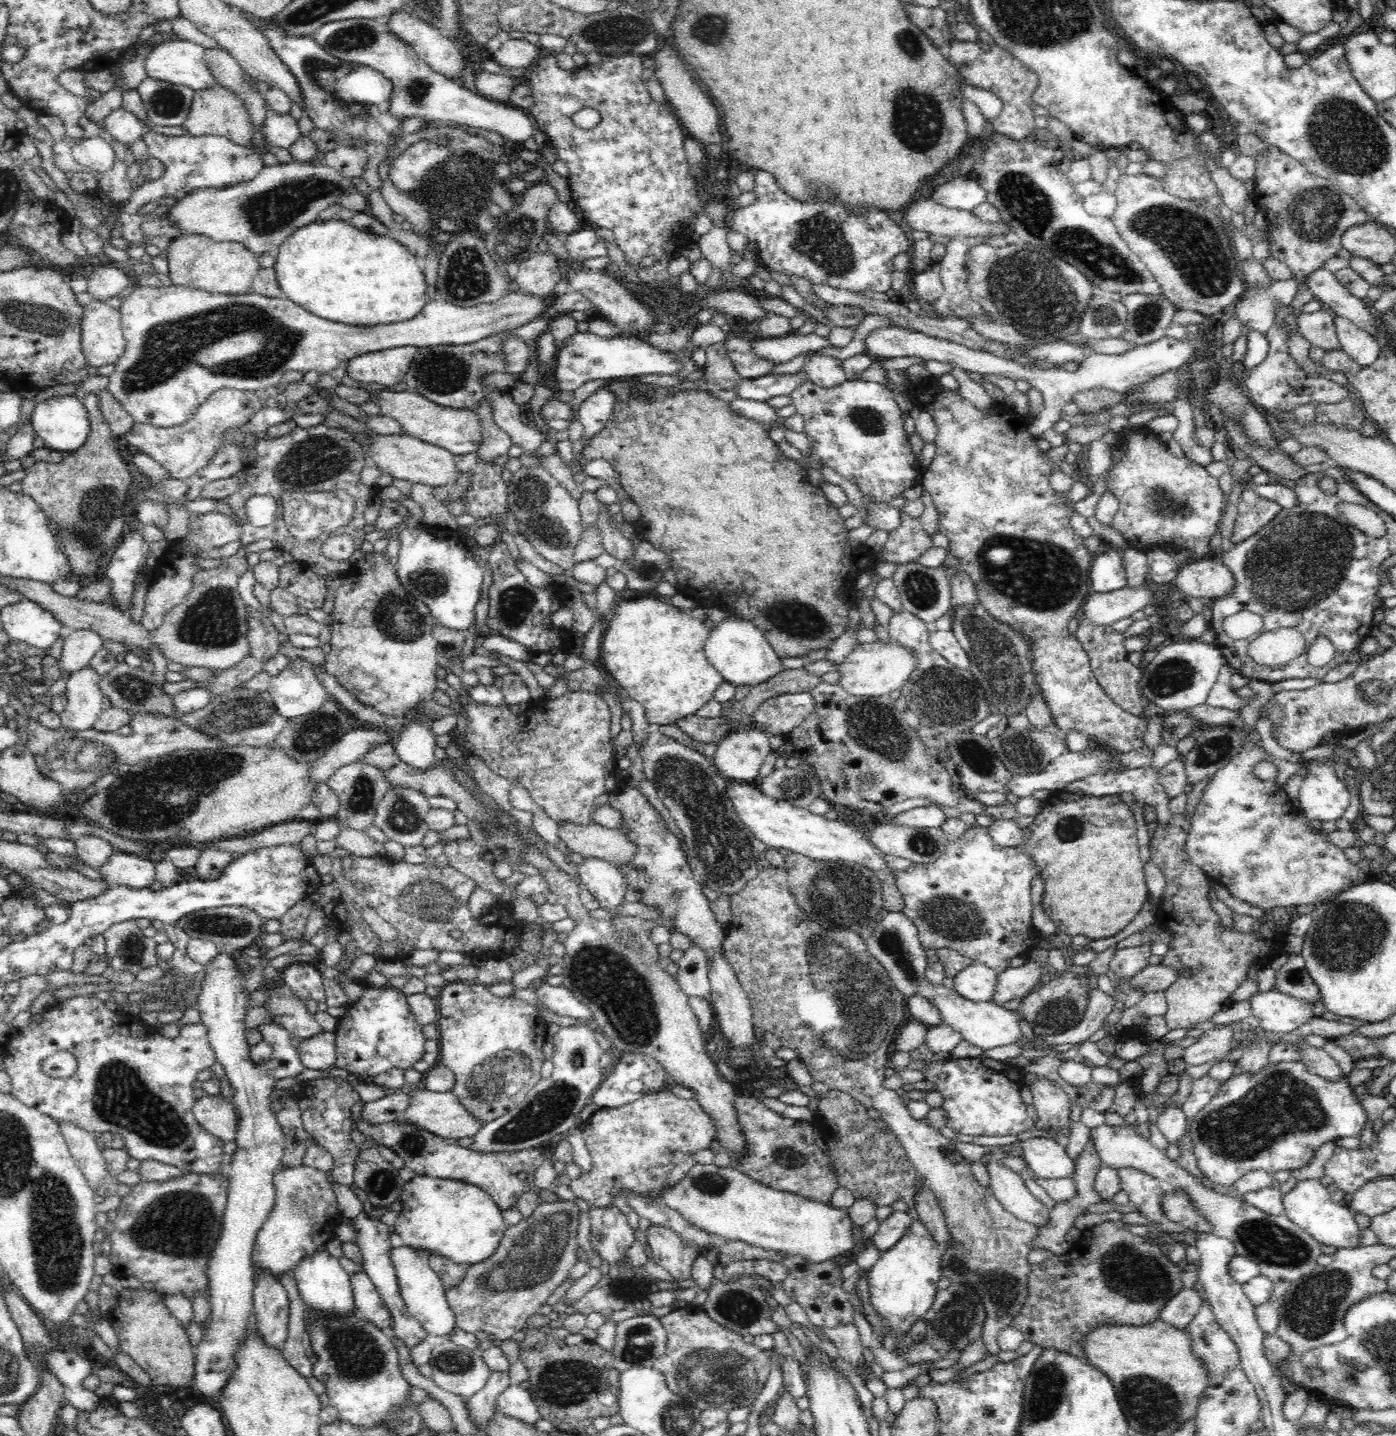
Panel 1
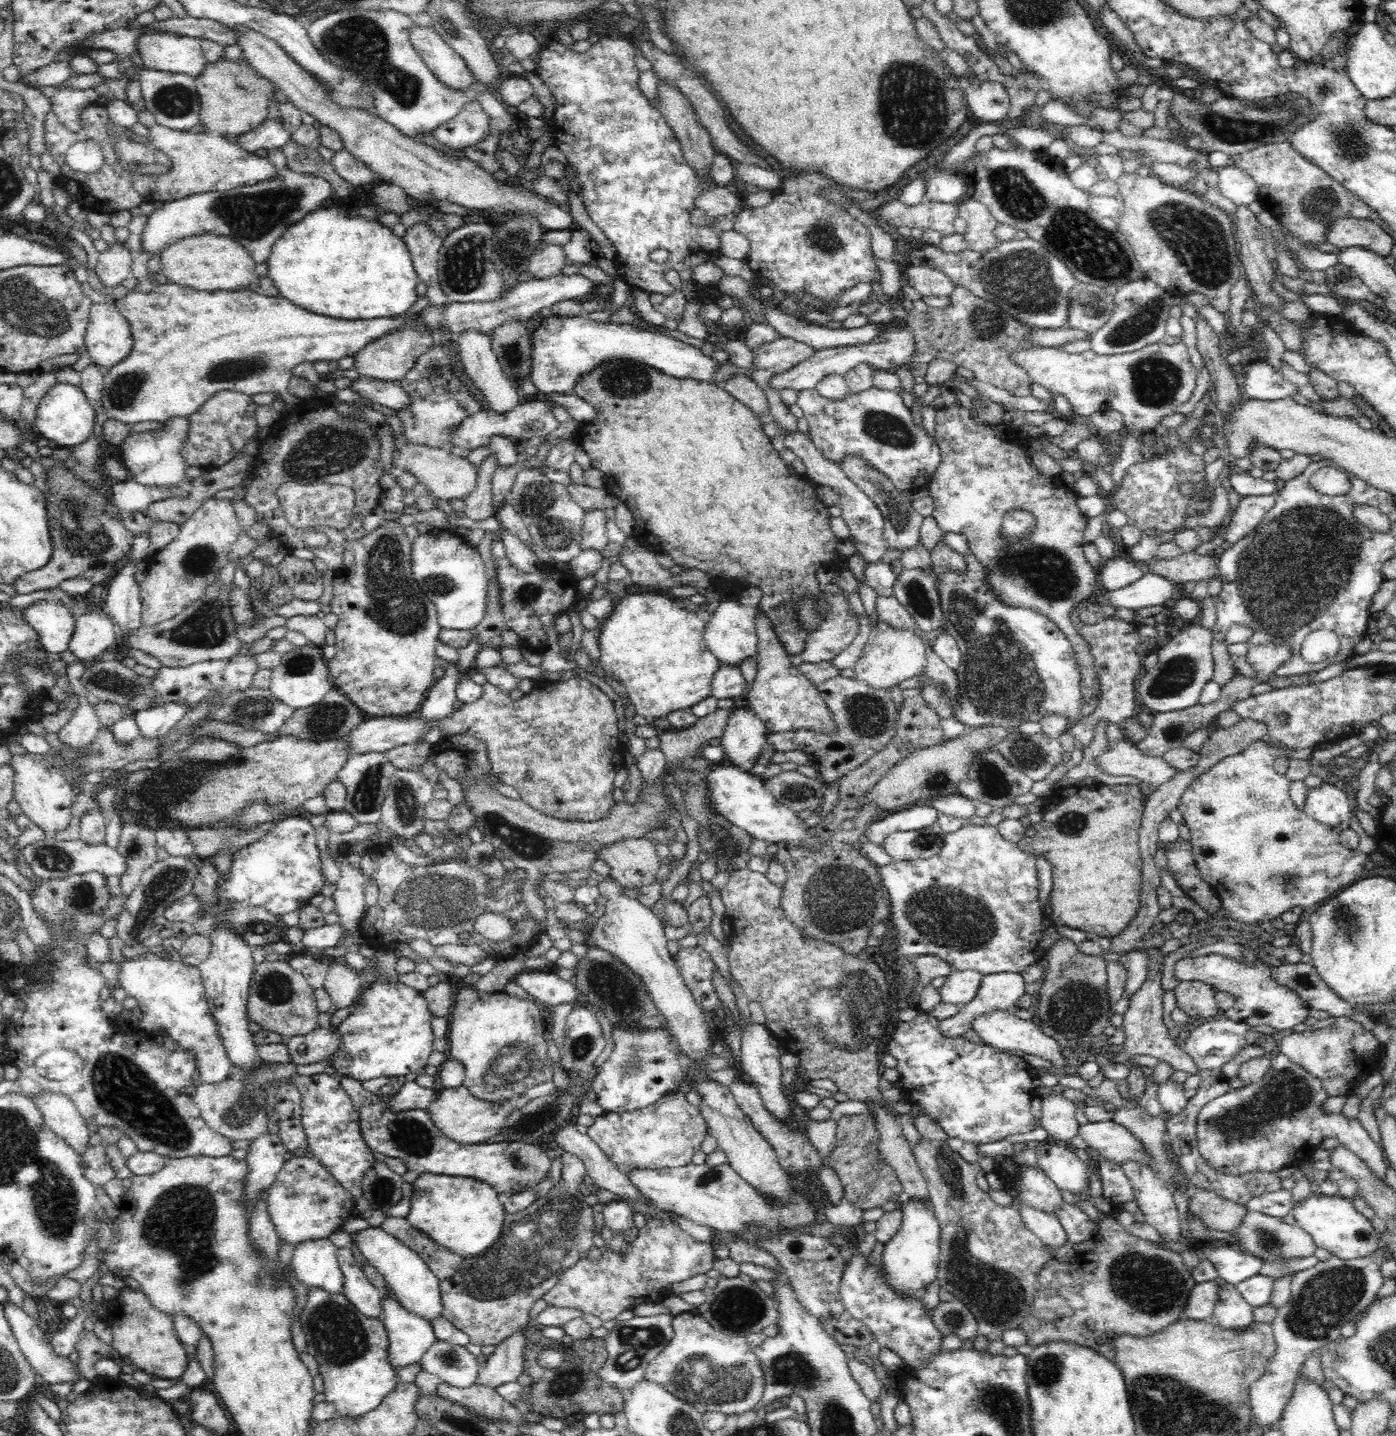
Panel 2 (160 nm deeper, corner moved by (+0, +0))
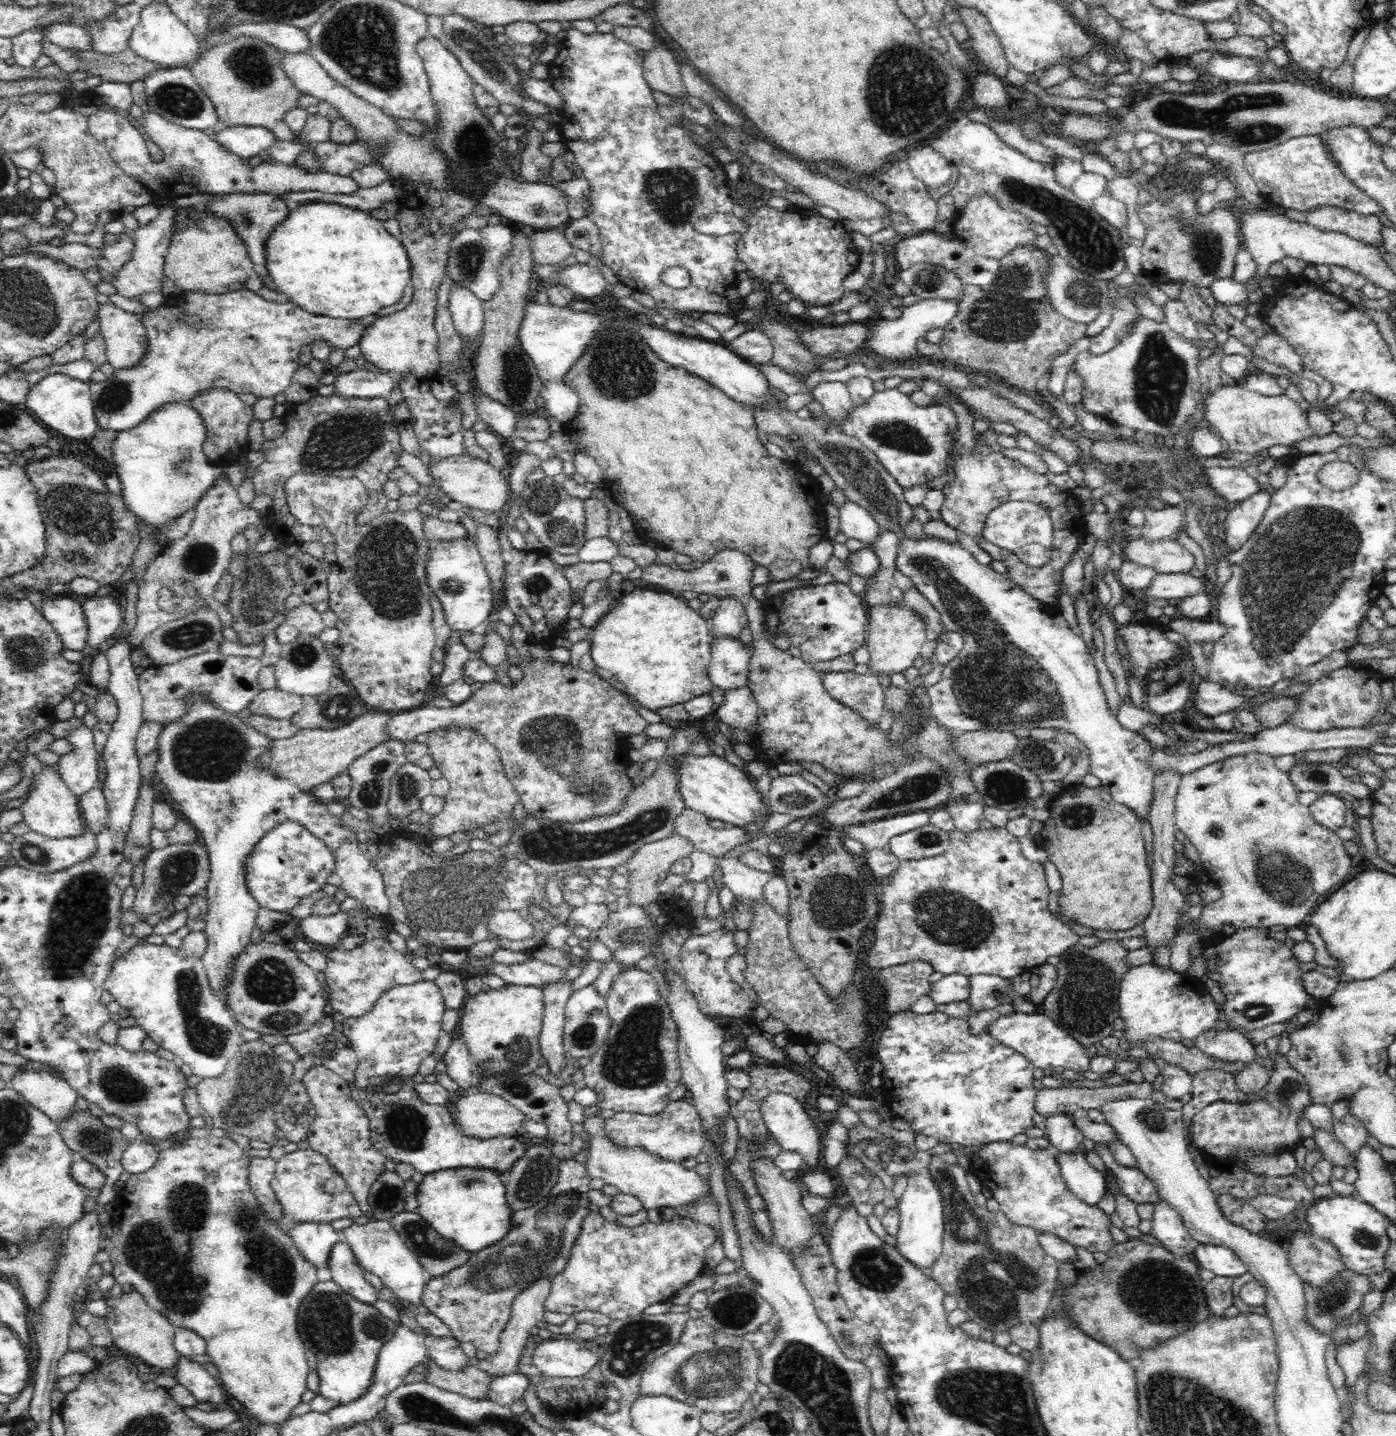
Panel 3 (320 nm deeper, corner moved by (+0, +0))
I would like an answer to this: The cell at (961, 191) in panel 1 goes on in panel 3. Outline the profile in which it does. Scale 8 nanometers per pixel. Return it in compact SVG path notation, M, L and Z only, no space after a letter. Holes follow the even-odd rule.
M926 144L907 150L904 154L913 175L925 181L928 188L938 188L948 184L952 175L952 164L949 163L932 145Z

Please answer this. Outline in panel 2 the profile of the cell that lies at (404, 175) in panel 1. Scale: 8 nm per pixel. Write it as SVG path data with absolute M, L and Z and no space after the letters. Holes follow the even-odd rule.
M478 98L468 102L451 121L445 122L430 132L434 138L450 148L472 146L484 140L490 132L490 116L484 112Z

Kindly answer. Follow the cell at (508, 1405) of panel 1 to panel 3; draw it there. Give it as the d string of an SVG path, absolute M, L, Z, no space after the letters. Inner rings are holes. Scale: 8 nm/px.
M519 1371L502 1378L495 1378L490 1384L490 1392L488 1392L490 1396L488 1396L488 1399L510 1408L515 1400L525 1398L524 1394L526 1394L526 1390L530 1385L529 1377Z

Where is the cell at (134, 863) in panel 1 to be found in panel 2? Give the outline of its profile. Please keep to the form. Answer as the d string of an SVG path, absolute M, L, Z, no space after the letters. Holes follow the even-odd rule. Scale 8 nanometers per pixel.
M47 835L42 840L28 844L19 853L26 860L30 869L40 879L57 879L74 876L76 874L88 874L88 872L100 872L103 876L121 877L126 872L126 859L118 853L117 848L108 845L90 846L82 839L56 840L52 835Z

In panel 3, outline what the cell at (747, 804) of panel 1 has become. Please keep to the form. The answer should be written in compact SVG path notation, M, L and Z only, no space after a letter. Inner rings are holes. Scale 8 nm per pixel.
M688 753L675 760L675 768L679 776L677 789L685 806L711 820L722 820L726 824L739 827L752 823L765 825L772 814L771 807L767 806L766 797L756 790L754 778L746 770L742 771L730 764L724 757L714 754L696 756Z

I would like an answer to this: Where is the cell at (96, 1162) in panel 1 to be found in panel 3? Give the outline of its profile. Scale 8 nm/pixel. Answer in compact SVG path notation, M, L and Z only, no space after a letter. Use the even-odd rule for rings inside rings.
M32 1069L18 1071L11 1078L9 1084L14 1090L24 1096L32 1106L40 1109L47 1117L50 1117L52 1122L56 1123L56 1126L59 1126L59 1122L71 1117L71 1114L75 1111L73 1108L74 1104L76 1104L78 1093L66 1081L60 1077L56 1077L50 1071L34 1071Z

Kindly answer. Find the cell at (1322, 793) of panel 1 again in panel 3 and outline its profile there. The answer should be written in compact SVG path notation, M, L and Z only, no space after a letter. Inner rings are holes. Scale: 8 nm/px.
M1323 793L1309 806L1309 809L1312 818L1320 826L1337 831L1345 826L1348 806L1349 804L1342 799L1340 794Z

